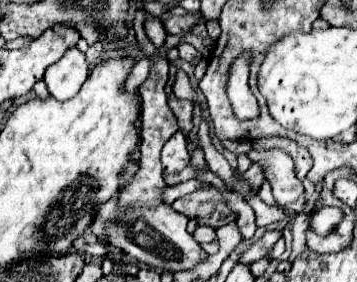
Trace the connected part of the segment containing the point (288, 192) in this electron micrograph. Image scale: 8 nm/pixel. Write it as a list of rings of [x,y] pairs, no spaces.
[[[271,148],[263,152],[251,150],[249,158],[251,162],[257,162],[263,168],[263,176],[273,188],[277,206],[283,208],[283,204],[291,204],[301,196],[303,192],[301,180],[297,180],[293,172],[293,160],[283,150],[279,148]]]

